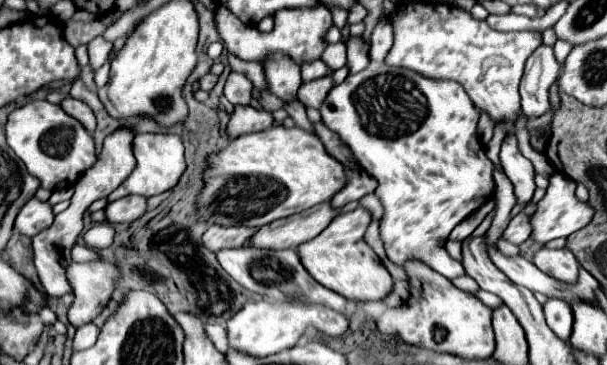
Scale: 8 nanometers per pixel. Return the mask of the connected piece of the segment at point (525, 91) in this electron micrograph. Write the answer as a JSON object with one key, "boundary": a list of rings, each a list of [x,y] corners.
{"boundary":[[[539,46],[539,50],[529,56],[519,86],[521,108],[527,118],[543,116],[549,110],[549,86],[557,82],[559,72],[561,66],[551,46]]]}

